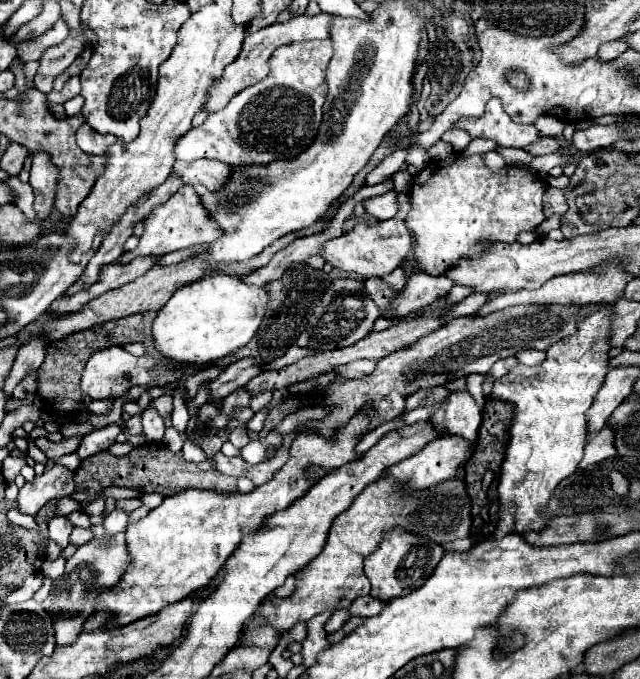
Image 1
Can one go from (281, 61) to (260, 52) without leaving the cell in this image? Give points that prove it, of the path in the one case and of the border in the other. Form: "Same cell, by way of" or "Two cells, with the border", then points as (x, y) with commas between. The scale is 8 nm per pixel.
Two cells, with the border (245, 89), (268, 77), (270, 73), (269, 61), (274, 50), (294, 42), (315, 40)

